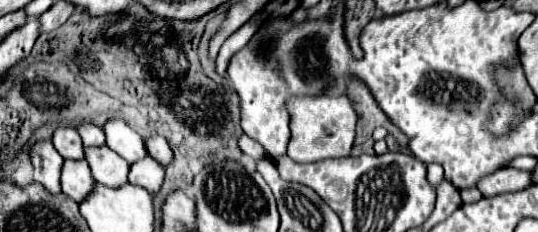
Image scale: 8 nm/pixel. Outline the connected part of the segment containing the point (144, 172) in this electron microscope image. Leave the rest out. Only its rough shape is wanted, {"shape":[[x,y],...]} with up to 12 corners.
{"shape":[[153,157],[129,167],[129,183],[159,191],[163,167]]}

